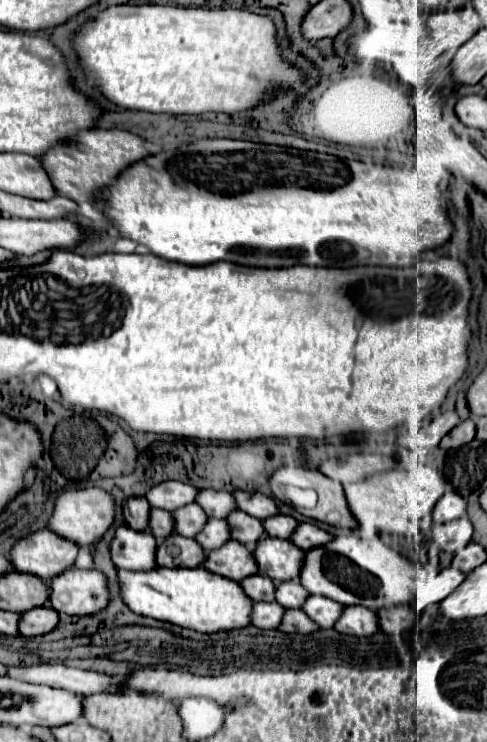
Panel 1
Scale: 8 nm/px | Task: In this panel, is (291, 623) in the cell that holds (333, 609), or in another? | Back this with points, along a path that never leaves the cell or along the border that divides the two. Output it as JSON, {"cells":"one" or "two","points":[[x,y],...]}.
{"cells":"two","points":[[301,608],[302,612],[306,613],[307,617],[310,617],[311,621],[314,621],[320,628]]}

